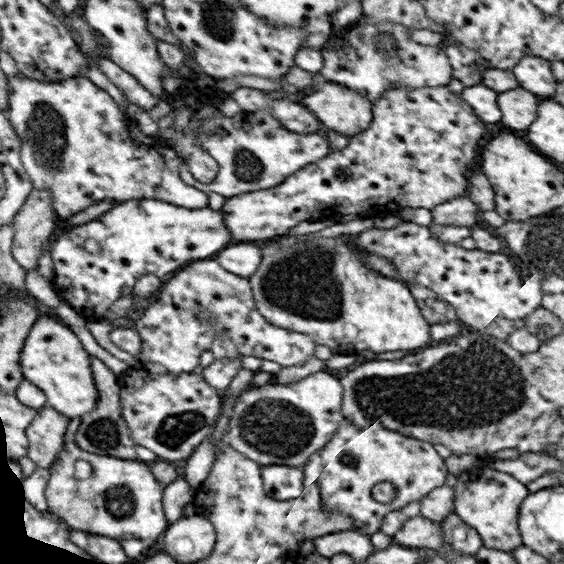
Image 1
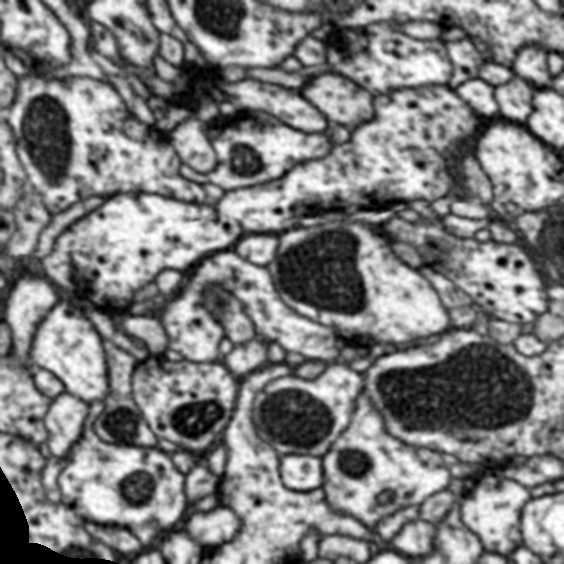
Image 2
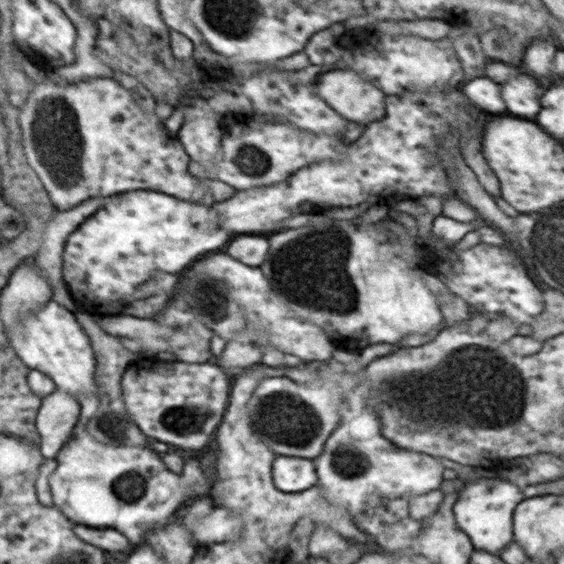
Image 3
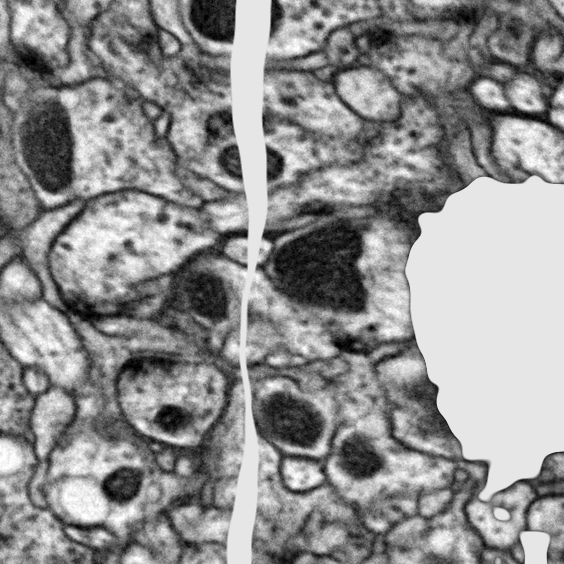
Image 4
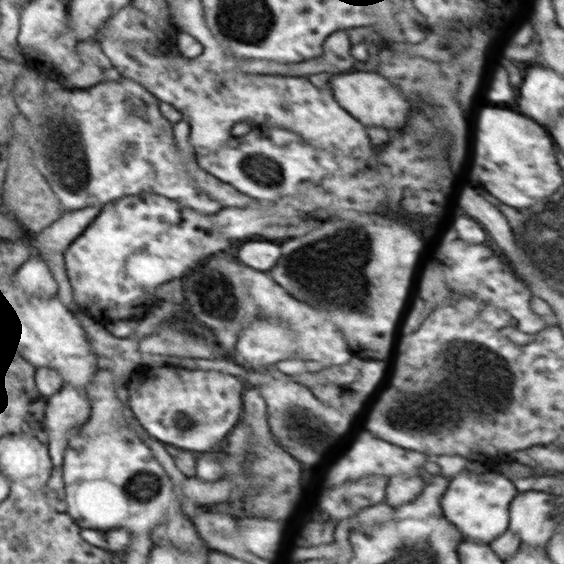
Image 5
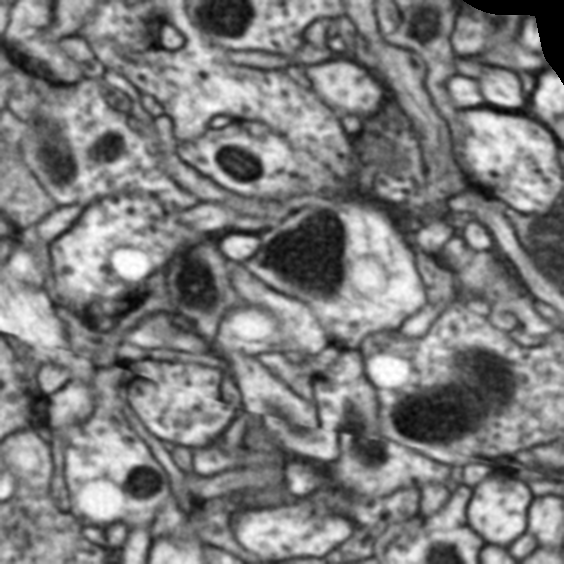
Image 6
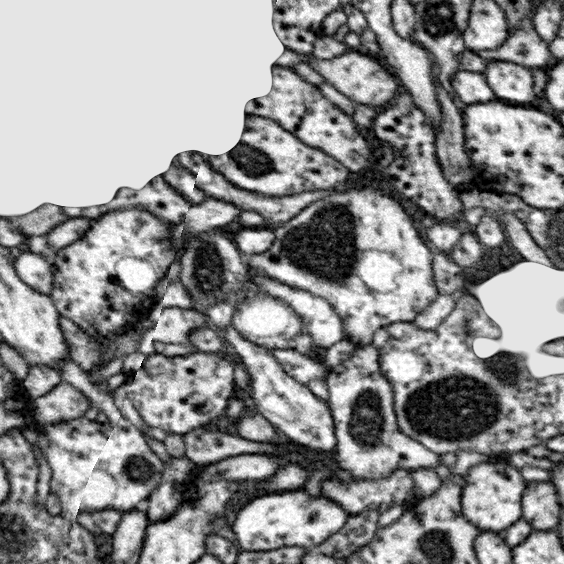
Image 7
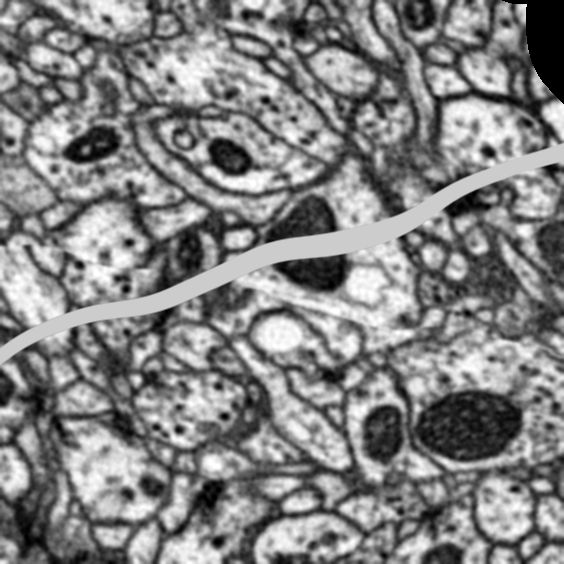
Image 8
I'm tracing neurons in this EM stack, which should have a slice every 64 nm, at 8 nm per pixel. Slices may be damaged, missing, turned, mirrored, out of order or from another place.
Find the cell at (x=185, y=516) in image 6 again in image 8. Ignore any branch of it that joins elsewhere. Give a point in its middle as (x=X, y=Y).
(x=185, y=488)

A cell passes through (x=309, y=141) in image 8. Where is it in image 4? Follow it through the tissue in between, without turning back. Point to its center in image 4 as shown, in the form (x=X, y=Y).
(x=180, y=85)

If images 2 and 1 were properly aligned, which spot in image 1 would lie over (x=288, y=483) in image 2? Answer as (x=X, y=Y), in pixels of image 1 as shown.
(x=271, y=493)

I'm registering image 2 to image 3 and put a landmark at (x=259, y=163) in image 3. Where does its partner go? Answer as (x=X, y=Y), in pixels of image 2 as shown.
(x=250, y=165)

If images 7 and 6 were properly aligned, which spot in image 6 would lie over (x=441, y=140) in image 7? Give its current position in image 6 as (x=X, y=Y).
(x=428, y=145)

